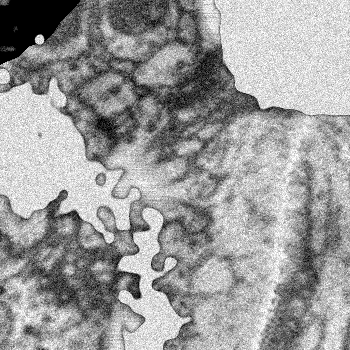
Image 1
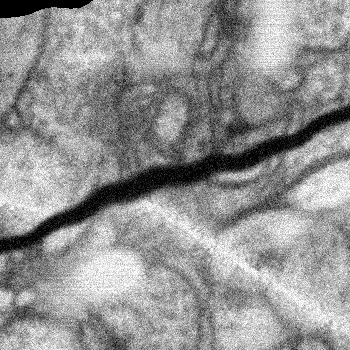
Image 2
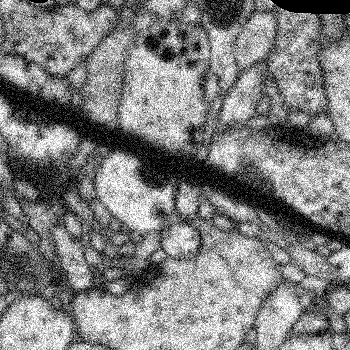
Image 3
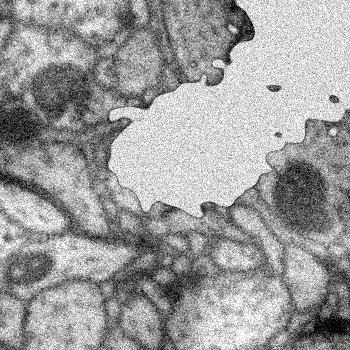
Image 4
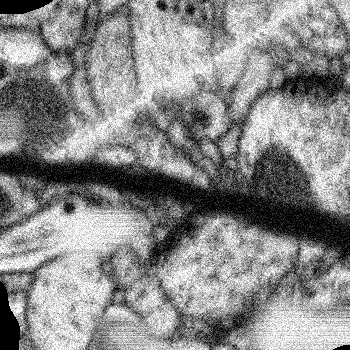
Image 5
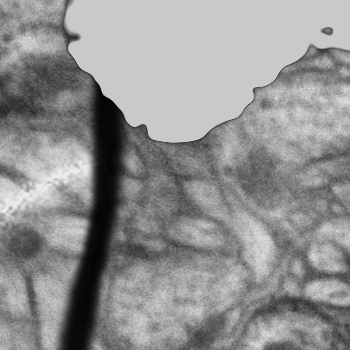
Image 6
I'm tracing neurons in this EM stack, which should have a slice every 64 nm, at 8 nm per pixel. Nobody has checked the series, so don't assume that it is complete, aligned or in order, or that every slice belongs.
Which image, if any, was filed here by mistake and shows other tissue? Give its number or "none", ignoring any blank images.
1

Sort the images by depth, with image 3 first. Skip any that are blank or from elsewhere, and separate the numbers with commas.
3, 5, 4, 6, 2

